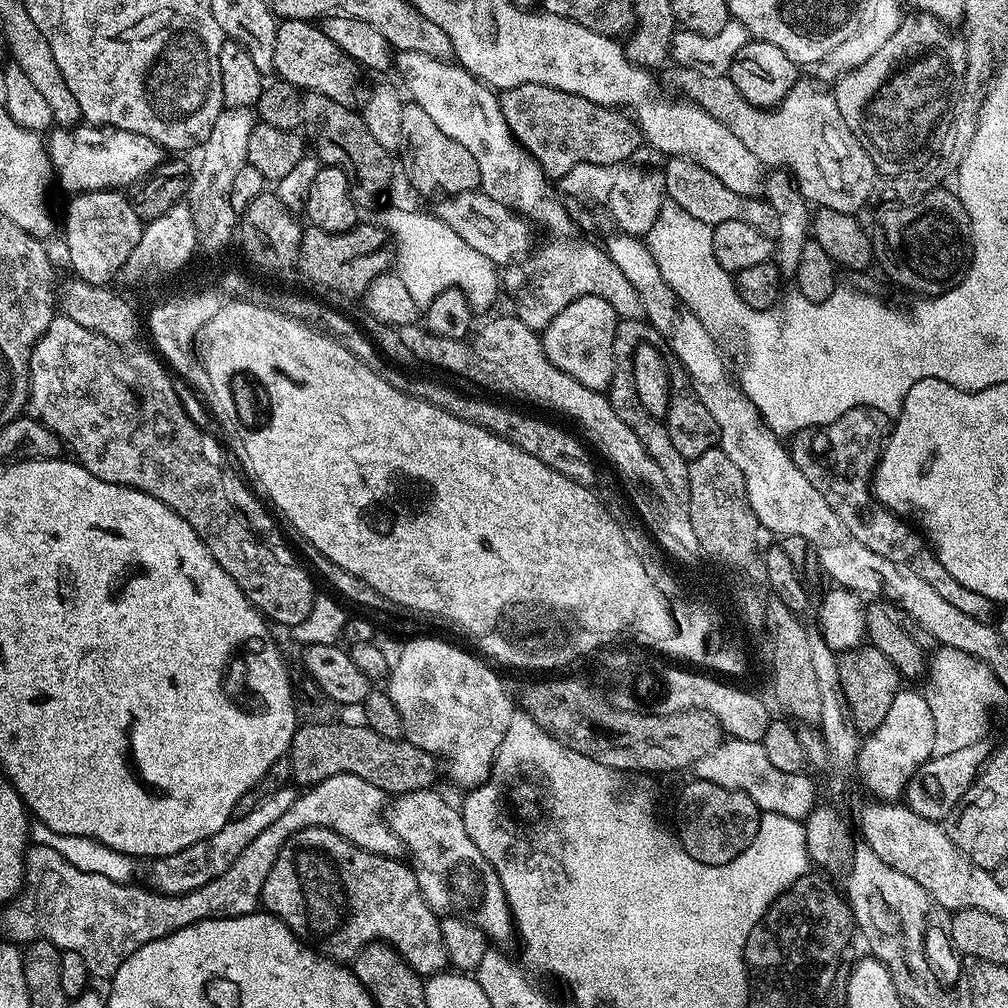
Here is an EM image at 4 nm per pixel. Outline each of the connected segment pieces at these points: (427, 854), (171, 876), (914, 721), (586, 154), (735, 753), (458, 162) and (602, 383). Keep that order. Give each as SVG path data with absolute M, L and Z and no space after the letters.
M436 790L407 792L387 805L386 819L410 856L412 852L410 867L437 916L458 916L482 930L492 942L508 940L511 936L513 939L514 921L502 882L478 846L474 846L474 838L466 834L464 817L457 805L455 808L447 804Z
M292 786L278 790L278 794L270 794L270 798L266 798L257 808L250 810L250 814L242 814L229 820L226 826L222 826L222 830L218 830L218 834L210 834L210 838L202 842L186 846L186 850L178 850L178 854L153 859L147 883L155 891L165 892L168 896L181 896L190 890L206 886L206 882L230 870L238 854L242 854L242 850L246 850L246 846L250 846L250 842L254 842L254 838L258 838L258 834L262 834L266 826L271 826L276 819L282 818L282 814L286 814L286 810L290 810L290 806L294 806L297 795L297 789Z
M902 690L894 698L886 718L882 718L882 726L870 733L861 743L858 776L864 779L865 786L876 795L873 797L900 798L903 797L904 790L908 786L908 779L914 774L914 770L918 770L918 766L925 764L932 755L934 755L934 714L919 691Z
M523 84L503 89L499 97L502 118L506 118L506 126L510 126L512 137L528 151L529 156L535 158L540 169L549 178L564 176L579 164L624 164L632 160L631 156L642 145L640 129L637 128L635 119L629 118L623 111L604 108L578 94L541 84Z
M725 739L720 747L708 755L706 763L695 765L694 772L699 779L719 781L719 784L730 790L749 795L764 814L785 816L803 822L818 807L816 784L808 774L786 774L786 770L778 770L778 766L770 762L761 742Z
M411 102L405 103L402 110L403 152L404 160L408 163L408 180L424 196L430 195L431 192L442 192L438 194L454 196L463 192L474 192L479 189L480 175L478 174L478 162L474 162L474 158L470 155L470 150L466 150L466 146L462 146L459 142L454 142L454 138L450 138L450 134L445 134L431 120L430 114L426 114L426 110L422 110L422 106Z
M579 296L542 329L546 358L550 358L550 362L554 362L558 370L582 382L582 386L595 392L604 392L614 374L612 347L617 321L614 306L610 306L610 302L606 302L601 296Z

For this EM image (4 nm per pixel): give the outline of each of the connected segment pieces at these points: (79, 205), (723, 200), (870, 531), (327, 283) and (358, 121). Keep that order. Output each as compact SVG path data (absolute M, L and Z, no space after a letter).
M109 190L106 192L81 192L79 194L73 195L72 200L68 204L68 209L64 212L64 244L68 247L68 260L72 263L72 268L77 277L91 284L103 284L105 286L111 285L112 279L115 276L119 277L124 271L124 263L130 258L130 253L134 250L134 246L138 246L138 238L142 238L142 230L144 229L145 221L138 218L138 214L134 214L134 206L132 205L132 200L129 197L124 197L125 193L120 190Z
M674 156L665 161L662 171L665 176L667 199L686 210L686 214L698 218L698 222L706 222L713 226L722 222L746 222L746 226L754 226L754 230L758 230L764 236L778 236L778 214L766 199L734 194L730 186L714 178L710 170L706 170L701 164L695 164L687 156Z
M855 408L829 424L797 431L791 437L790 455L792 461L806 474L810 486L814 486L814 490L818 490L826 502L830 502L850 534L854 534L862 546L870 546L874 554L882 554L882 558L903 566L918 578L926 578L926 582L930 582L930 586L934 586L934 590L938 590L946 602L958 606L962 614L970 614L970 618L985 622L991 621L994 611L992 601L954 582L954 578L946 574L942 562L938 562L928 540L919 531L911 532L897 513L878 503L872 495L871 483L876 461L880 459L889 435L889 417L873 408Z
M357 223L345 232L327 232L311 226L304 228L300 243L298 272L313 280L320 288L333 288L340 296L363 297L379 275L387 273L394 264L394 248L390 237L379 223Z
M304 92L302 102L302 118L300 128L309 141L316 143L315 155L325 165L340 168L342 174L350 182L352 201L357 206L372 204L392 184L393 153L384 149L366 130L366 122L359 111L351 112L351 107L342 102L334 102L334 98L326 98L326 94Z

